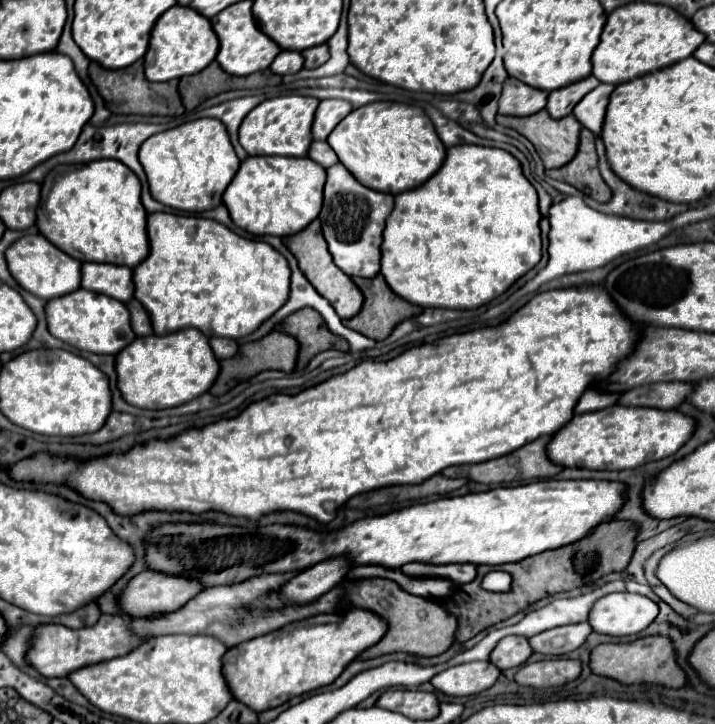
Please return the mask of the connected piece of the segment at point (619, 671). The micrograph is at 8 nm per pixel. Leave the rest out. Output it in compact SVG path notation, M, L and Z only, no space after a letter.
M651 635L641 637L631 643L605 643L597 645L591 651L591 669L597 675L613 677L621 683L659 683L667 687L683 687L687 683L685 671L679 667L675 659L673 641L665 635Z

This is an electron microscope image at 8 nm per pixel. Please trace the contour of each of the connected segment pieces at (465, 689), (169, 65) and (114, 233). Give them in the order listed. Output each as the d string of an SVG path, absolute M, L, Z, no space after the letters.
M473 661L449 667L431 679L433 687L445 695L453 697L467 697L477 695L499 679L501 671L491 661Z
M175 5L163 17L157 19L157 25L151 33L149 51L145 53L145 77L149 81L171 81L185 75L195 75L203 71L217 55L217 37L207 17L201 13Z
M115 159L85 165L57 165L43 181L37 227L45 239L79 261L137 267L149 253L147 211L141 205L141 183Z

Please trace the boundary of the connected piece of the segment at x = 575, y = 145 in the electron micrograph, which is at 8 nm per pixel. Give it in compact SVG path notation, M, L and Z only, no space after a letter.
M543 109L541 113L537 113L533 117L505 117L505 115L497 115L497 123L503 125L503 127L511 127L517 133L521 133L523 137L527 137L535 145L539 157L543 159L545 169L559 169L559 167L567 165L575 157L575 153L579 149L581 123L573 115L563 117L561 121L557 121L557 119L549 117L549 113Z

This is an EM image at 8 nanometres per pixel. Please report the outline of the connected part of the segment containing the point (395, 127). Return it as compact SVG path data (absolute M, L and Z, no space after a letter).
M377 101L353 109L329 135L327 143L339 161L369 189L399 195L423 185L445 161L445 145L435 133L431 119L421 107L407 103Z

